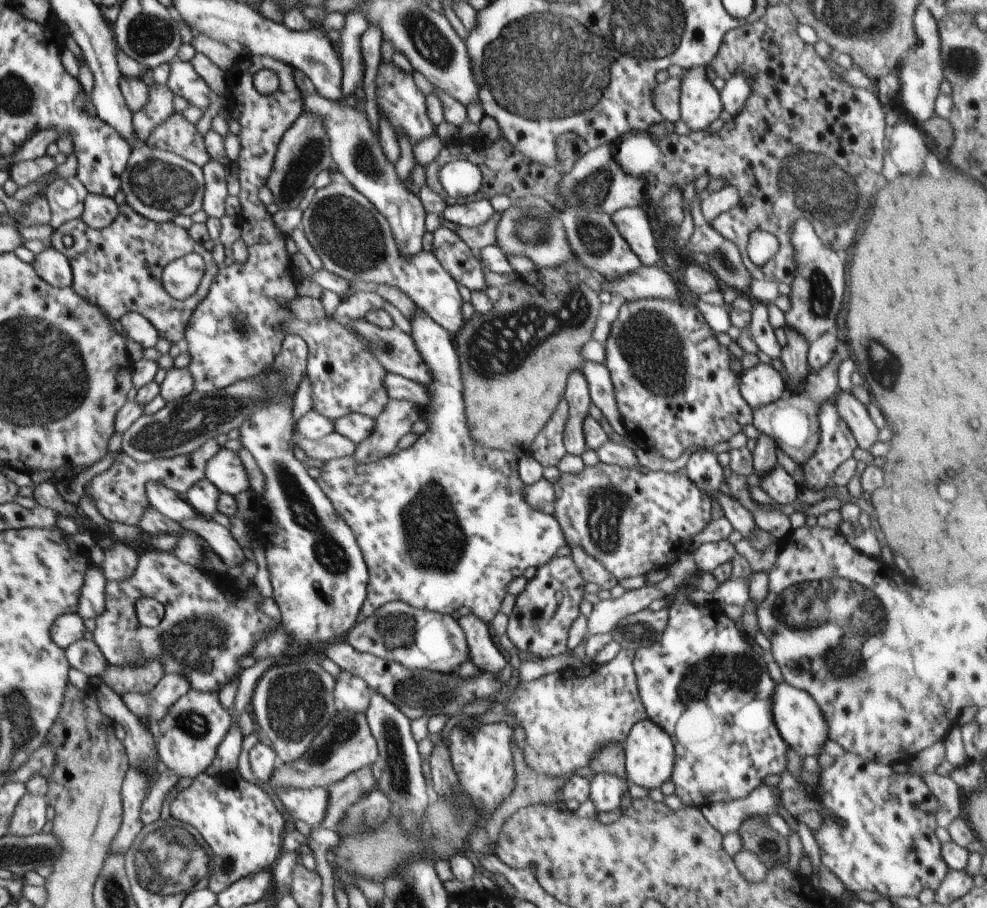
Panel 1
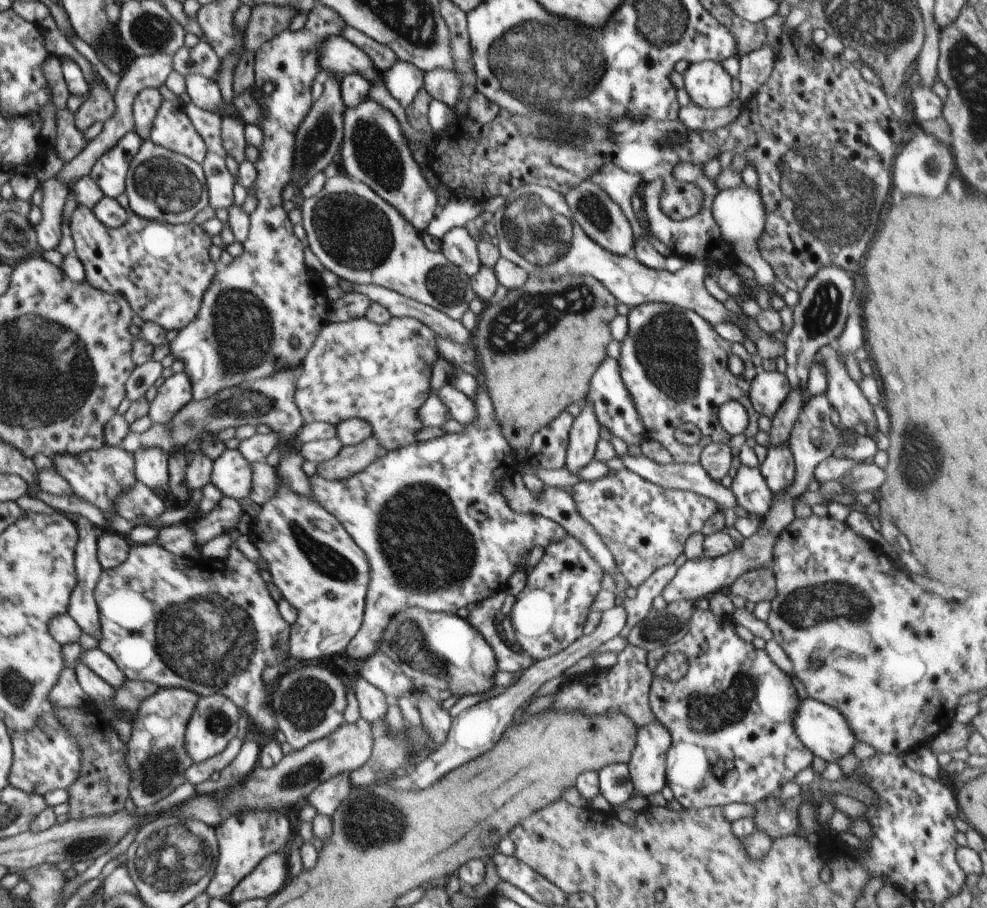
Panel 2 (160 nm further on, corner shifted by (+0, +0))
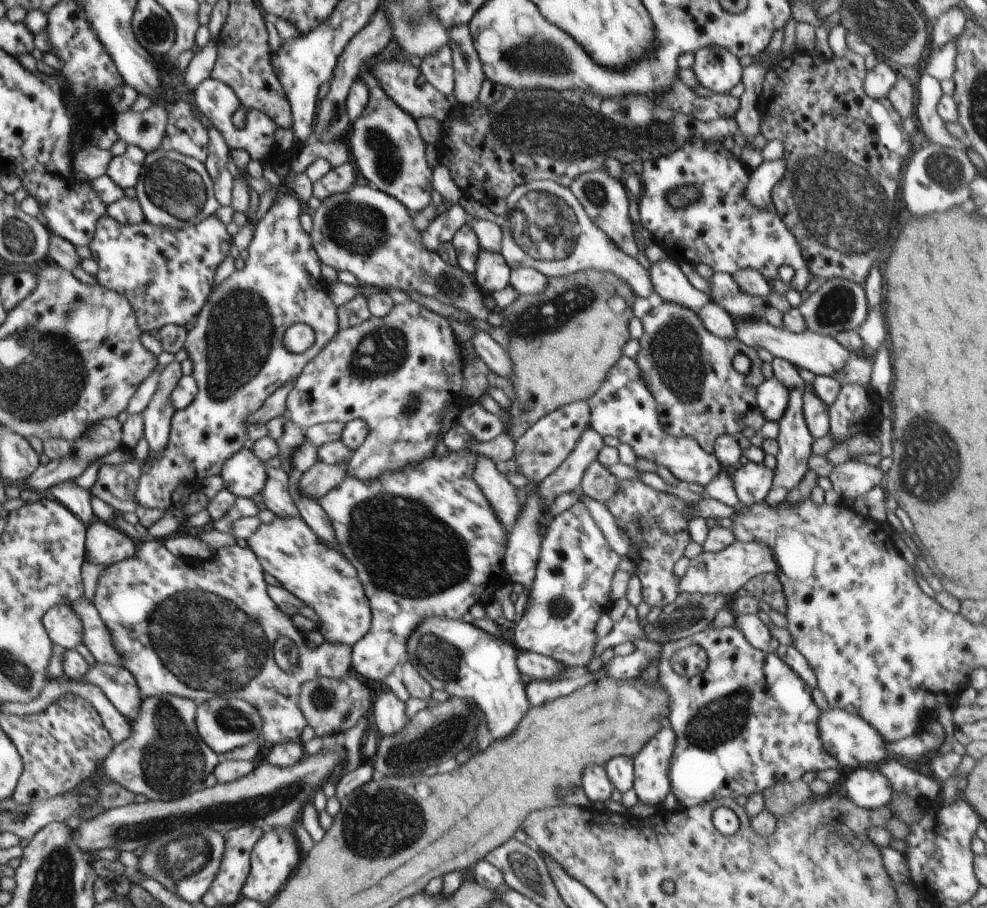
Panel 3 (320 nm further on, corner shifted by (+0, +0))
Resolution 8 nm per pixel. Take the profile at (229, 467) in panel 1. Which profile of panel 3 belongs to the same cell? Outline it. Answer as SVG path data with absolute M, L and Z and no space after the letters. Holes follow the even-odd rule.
M241 449L224 462L220 472L224 488L236 497L248 499L261 494L266 484L266 466L251 450Z

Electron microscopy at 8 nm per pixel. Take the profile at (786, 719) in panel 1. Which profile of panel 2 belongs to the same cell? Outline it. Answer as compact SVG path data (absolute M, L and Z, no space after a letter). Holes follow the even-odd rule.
M806 697L800 700L796 714L792 716L794 722L794 732L800 738L800 742L812 752L827 762L838 763L838 760L852 752L852 744L857 744L856 736L852 734L846 718L832 706L823 704L813 697Z

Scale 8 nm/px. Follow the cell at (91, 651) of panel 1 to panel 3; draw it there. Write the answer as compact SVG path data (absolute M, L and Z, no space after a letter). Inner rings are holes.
M96 661L89 666L88 674L76 681L98 686L123 716L132 721L139 718L143 697L134 676L126 668Z

